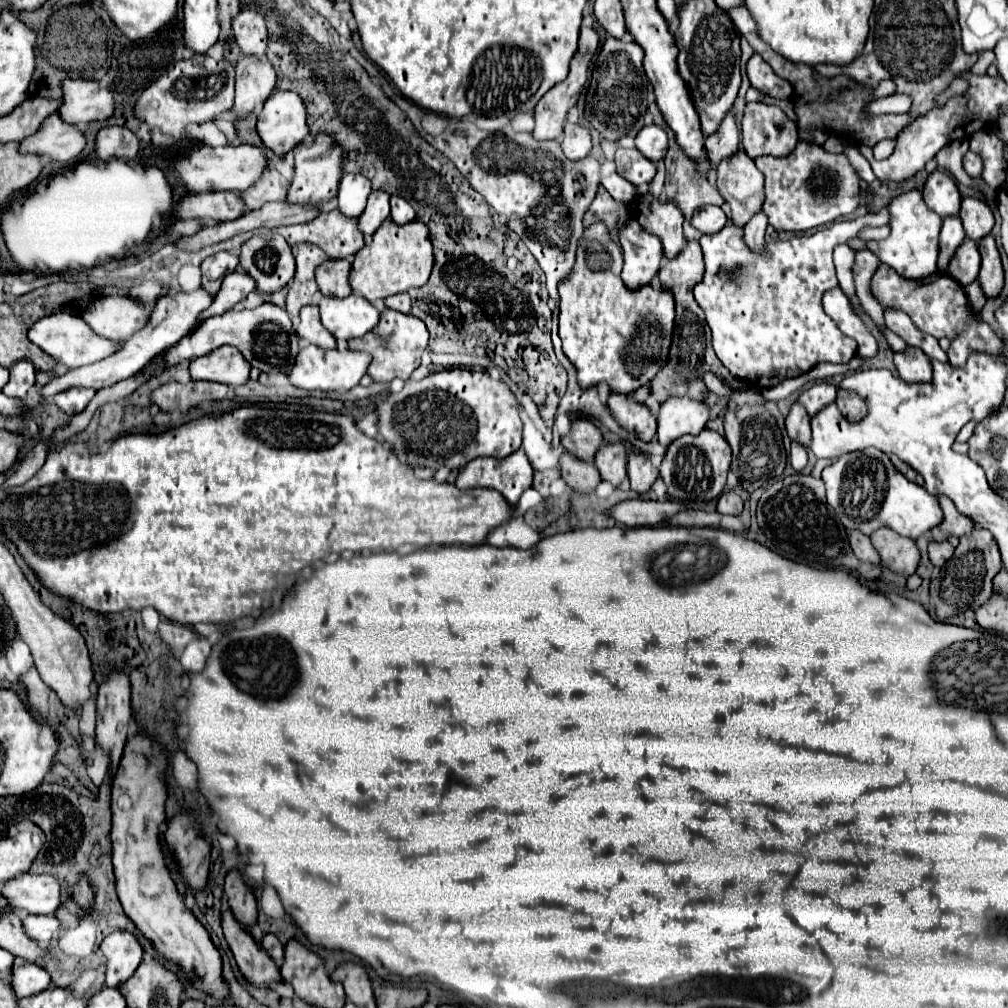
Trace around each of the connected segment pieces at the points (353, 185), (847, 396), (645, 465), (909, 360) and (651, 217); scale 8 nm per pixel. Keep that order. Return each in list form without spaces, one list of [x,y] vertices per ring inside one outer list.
[[[343,174],[341,184],[339,184],[339,194],[337,194],[339,210],[351,218],[361,216],[369,194],[371,194],[371,184],[367,176]]]
[[[837,390],[837,406],[839,410],[851,418],[851,420],[859,420],[861,416],[865,416],[865,402],[855,394],[855,392],[847,392],[847,390]]]
[[[629,454],[627,456],[627,476],[631,480],[631,488],[639,494],[645,494],[659,472],[653,468],[651,460],[647,460],[643,454]]]
[[[905,348],[895,352],[895,366],[903,380],[907,382],[929,382],[931,380],[931,360],[921,348]]]
[[[651,194],[641,196],[637,220],[649,234],[661,238],[663,252],[667,258],[675,258],[683,250],[685,246],[685,236],[681,228],[683,214],[673,204],[673,200],[661,202]]]

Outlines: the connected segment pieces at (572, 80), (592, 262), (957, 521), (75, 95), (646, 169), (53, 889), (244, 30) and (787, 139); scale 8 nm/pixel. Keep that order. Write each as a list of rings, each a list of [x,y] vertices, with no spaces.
[[[581,28],[579,50],[577,50],[577,54],[571,60],[569,76],[561,84],[553,86],[553,92],[547,92],[545,94],[545,100],[541,100],[541,104],[537,104],[537,108],[535,108],[535,130],[533,130],[533,136],[537,140],[561,140],[561,132],[563,132],[563,126],[565,126],[565,120],[567,120],[567,112],[577,104],[579,94],[583,92],[583,88],[587,84],[589,62],[591,62],[593,54],[597,52],[599,42],[601,40],[599,40],[597,30],[593,30],[593,28]]]
[[[595,222],[585,228],[579,248],[577,262],[573,272],[561,282],[559,288],[559,336],[563,340],[563,352],[577,368],[577,380],[581,388],[595,386],[599,382],[607,382],[613,392],[629,394],[653,380],[659,368],[663,368],[669,360],[671,340],[673,340],[673,324],[675,324],[675,300],[667,288],[653,288],[651,284],[629,290],[621,280],[623,254],[621,246],[613,242],[609,228],[603,222]]]
[[[939,496],[939,504],[943,510],[943,524],[939,524],[937,528],[931,530],[933,540],[943,542],[949,536],[963,536],[963,534],[971,532],[973,520],[969,520],[967,516],[961,516],[957,512],[957,508],[953,508],[953,502],[947,496]]]
[[[67,78],[63,80],[63,104],[59,108],[59,114],[65,122],[69,124],[85,124],[85,122],[95,122],[95,120],[107,120],[115,112],[115,100],[109,88],[103,88],[95,80],[83,80],[83,78]]]
[[[619,148],[615,154],[615,164],[617,164],[617,172],[619,176],[623,176],[625,180],[629,180],[631,184],[643,184],[643,182],[651,182],[655,176],[655,164],[649,162],[639,150],[631,148]]]
[[[21,874],[9,880],[1,894],[17,910],[27,910],[29,914],[55,914],[61,906],[61,884],[53,876],[31,876]]]
[[[241,8],[239,14],[233,16],[233,34],[235,34],[235,40],[237,40],[237,44],[239,44],[243,54],[257,54],[257,56],[265,54],[267,28],[265,28],[265,18],[263,18],[261,12],[251,10],[251,8]]]
[[[751,102],[741,124],[741,144],[747,156],[789,156],[799,142],[797,124],[777,106]]]

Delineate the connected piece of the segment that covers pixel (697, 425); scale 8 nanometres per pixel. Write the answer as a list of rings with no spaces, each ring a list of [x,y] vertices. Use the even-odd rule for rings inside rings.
[[[671,396],[657,412],[657,440],[667,446],[683,434],[699,434],[709,420],[711,406],[705,400],[689,400],[687,396]]]

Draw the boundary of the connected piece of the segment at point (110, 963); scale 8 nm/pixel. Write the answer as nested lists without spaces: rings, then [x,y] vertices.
[[[113,932],[105,936],[101,950],[107,958],[107,986],[119,986],[137,970],[143,948],[131,932]]]

